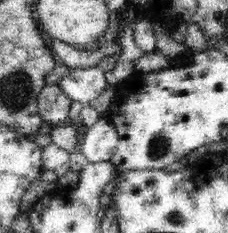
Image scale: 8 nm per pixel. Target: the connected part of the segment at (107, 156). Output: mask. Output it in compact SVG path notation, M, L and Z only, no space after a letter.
M106 114L87 129L79 149L89 163L100 163L100 161L111 161L116 145L116 126L112 125L110 116Z

